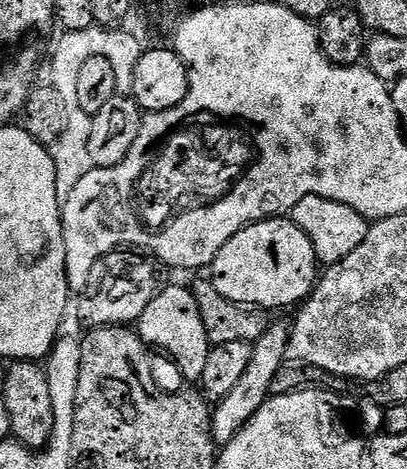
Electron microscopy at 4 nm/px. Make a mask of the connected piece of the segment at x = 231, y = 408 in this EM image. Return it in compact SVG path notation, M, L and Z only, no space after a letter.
M279 320L272 321L269 332L265 332L265 336L261 336L261 340L257 340L253 344L253 360L249 360L249 368L245 368L241 381L233 387L233 392L229 392L229 396L218 399L217 405L214 407L211 416L211 435L215 437L216 443L231 442L233 436L237 436L237 432L241 432L241 428L245 428L245 424L254 416L257 408L261 408L261 404L265 404L268 398L272 397L270 384L277 370L287 362L288 348L288 323L285 324Z

